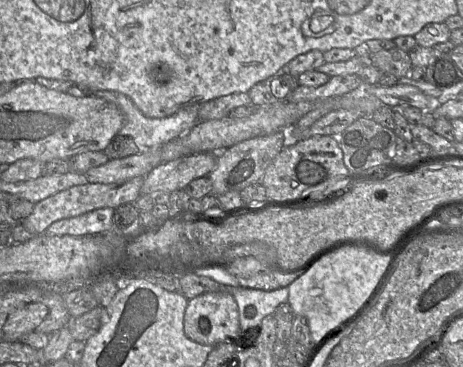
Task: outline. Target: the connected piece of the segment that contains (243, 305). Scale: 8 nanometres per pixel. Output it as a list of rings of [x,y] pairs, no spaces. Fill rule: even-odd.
[[[234,287],[234,299],[238,305],[239,323],[244,333],[243,343],[253,341],[253,331],[258,330],[264,317],[273,314],[282,303],[288,302],[288,287],[265,291]]]

